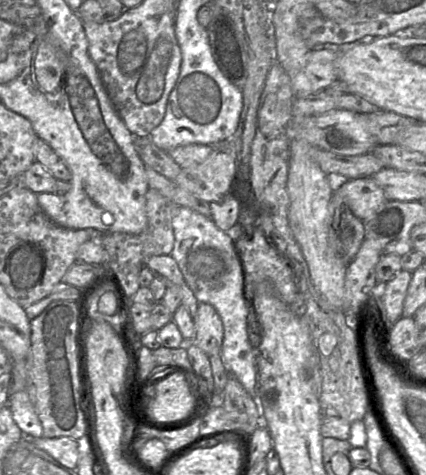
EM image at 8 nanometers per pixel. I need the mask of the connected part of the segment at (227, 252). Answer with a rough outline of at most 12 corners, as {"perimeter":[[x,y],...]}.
{"perimeter":[[179,207],[177,262],[197,301],[212,305],[221,357],[253,397],[258,348],[248,338],[248,301],[234,239]]}

